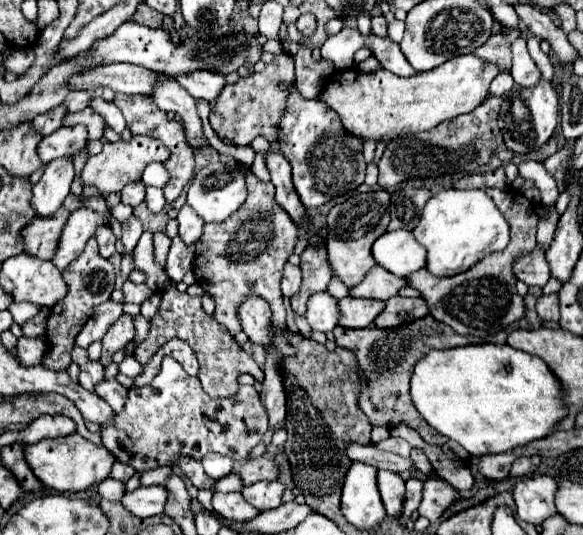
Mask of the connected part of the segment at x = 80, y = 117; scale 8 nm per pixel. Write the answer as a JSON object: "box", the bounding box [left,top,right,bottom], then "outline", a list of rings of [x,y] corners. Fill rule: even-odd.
{"box":[64,108,104,142],"outline":[[[84,108],[84,112],[76,112],[76,114],[66,114],[64,116],[64,126],[76,126],[76,124],[84,124],[88,128],[88,142],[102,138],[104,120],[94,110]]]}

